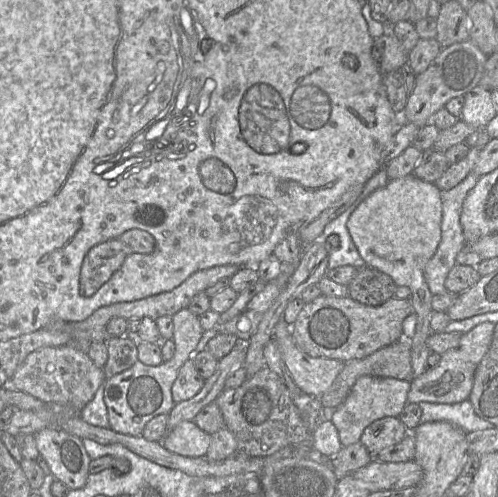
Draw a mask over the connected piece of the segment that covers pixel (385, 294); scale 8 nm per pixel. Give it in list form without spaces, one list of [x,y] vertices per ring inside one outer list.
[[[370,266],[360,268],[347,285],[348,296],[369,306],[380,306],[395,296],[397,285],[391,276]]]

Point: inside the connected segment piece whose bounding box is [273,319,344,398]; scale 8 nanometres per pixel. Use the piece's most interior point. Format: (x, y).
(313, 375)

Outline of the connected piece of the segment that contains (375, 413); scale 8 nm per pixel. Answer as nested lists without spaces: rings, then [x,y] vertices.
[[[364,375],[357,379],[344,402],[335,409],[331,422],[338,430],[343,447],[360,441],[364,429],[373,421],[387,417],[399,417],[407,405],[410,381],[392,377]]]

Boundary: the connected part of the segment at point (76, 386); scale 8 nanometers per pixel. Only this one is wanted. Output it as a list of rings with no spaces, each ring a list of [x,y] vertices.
[[[73,345],[42,347],[30,353],[16,369],[10,386],[45,403],[56,403],[79,412],[106,381],[104,370]]]

